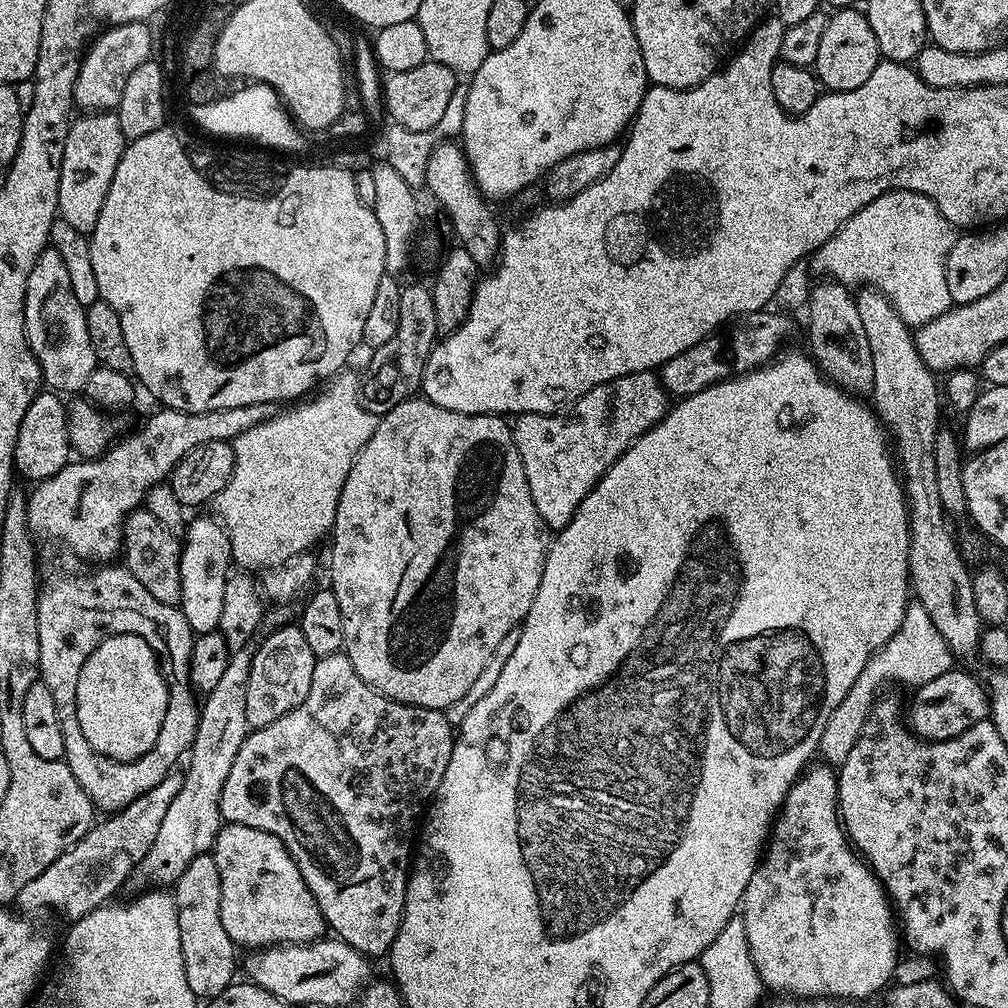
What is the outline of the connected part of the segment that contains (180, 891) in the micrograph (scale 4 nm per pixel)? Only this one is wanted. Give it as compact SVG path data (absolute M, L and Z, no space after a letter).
M211 854L194 858L174 885L178 910L178 938L182 938L182 962L186 966L186 982L198 998L222 994L237 979L236 952L238 945L222 926L222 882L218 878L216 859Z

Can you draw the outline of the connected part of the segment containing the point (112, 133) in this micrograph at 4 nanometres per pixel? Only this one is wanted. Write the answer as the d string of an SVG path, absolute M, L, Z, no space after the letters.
M115 111L80 114L69 123L58 178L59 219L70 222L74 230L85 234L94 230L98 214L102 214L102 202L106 202L106 190L110 190L110 182L114 182L114 170L118 170L125 147L122 126L118 126Z

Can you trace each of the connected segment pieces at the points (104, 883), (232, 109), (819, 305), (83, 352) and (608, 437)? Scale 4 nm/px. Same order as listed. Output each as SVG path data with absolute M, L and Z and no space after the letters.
M170 771L158 786L146 790L146 794L134 798L134 802L104 818L108 820L93 823L91 830L73 848L66 849L57 860L50 862L34 882L22 886L14 901L15 907L20 910L57 908L68 922L75 922L109 903L115 897L112 895L127 882L128 875L131 872L133 875L134 869L143 862L170 802L174 802L178 790L182 790L183 781L183 771Z
M252 82L243 85L234 90L226 102L218 106L212 104L206 108L196 108L194 116L196 116L194 124L209 135L255 140L256 143L289 154L298 154L306 146L307 135L297 126L283 100L268 84Z
M821 279L811 285L806 311L808 311L808 344L810 355L816 361L817 368L824 374L825 380L831 380L846 392L857 398L871 397L874 386L874 357L870 354L870 341L866 338L866 330L862 326L858 314L856 297L850 291L849 285L839 284L837 280Z
M51 246L45 248L26 282L24 333L40 367L43 383L53 392L79 393L98 366L94 346L90 346L90 330L86 330L84 309L85 305L74 298L74 286L70 286L70 274L62 263L62 254Z
M650 371L626 374L622 378L594 386L594 390L590 390L571 408L559 414L547 416L526 412L517 415L516 424L514 420L511 425L514 446L518 446L518 454L526 470L526 482L530 486L530 498L534 498L534 506L538 506L544 527L549 530L565 528L578 510L582 498L590 494L590 490L604 477L606 470L610 470L613 462L639 436L649 432L665 416L669 407L670 397L660 384L659 375Z

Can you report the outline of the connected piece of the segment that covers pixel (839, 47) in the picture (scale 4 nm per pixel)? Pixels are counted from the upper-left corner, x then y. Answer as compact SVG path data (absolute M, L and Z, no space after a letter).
M859 7L841 8L828 16L822 42L818 46L818 58L814 65L817 80L829 92L849 92L858 90L882 59L878 50L878 38L870 30L870 22Z

